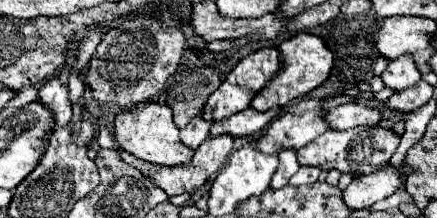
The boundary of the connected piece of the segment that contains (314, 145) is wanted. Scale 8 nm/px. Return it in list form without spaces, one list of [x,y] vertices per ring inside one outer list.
[[[352,128],[346,132],[334,132],[328,130],[322,136],[318,136],[316,140],[312,140],[310,144],[306,144],[304,148],[300,148],[298,154],[298,162],[300,166],[316,166],[320,170],[338,170],[342,174],[352,174],[356,176],[364,176],[364,174],[372,174],[380,168],[386,168],[390,162],[390,156],[396,152],[400,144],[400,136],[396,136],[392,130],[388,128]]]

